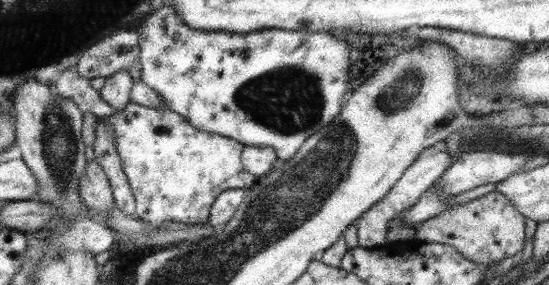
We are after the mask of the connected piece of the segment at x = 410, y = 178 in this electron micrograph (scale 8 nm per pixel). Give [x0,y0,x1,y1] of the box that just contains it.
[355,142,457,249]

